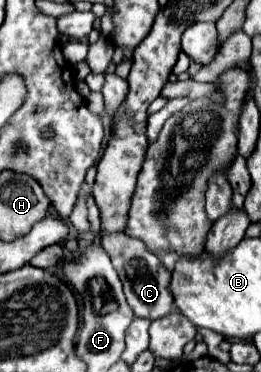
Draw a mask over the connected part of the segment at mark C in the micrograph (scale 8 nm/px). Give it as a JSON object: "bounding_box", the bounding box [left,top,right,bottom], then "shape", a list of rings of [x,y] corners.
{"bounding_box":[100,233,174,321],"shape":[[[126,233],[102,235],[100,245],[110,255],[112,265],[124,285],[124,295],[128,299],[128,305],[132,307],[136,317],[156,321],[172,311],[172,303],[174,303],[172,291],[170,291],[172,275],[162,267],[162,263],[158,263],[156,255],[146,251],[146,247],[138,239],[130,239]]]}

